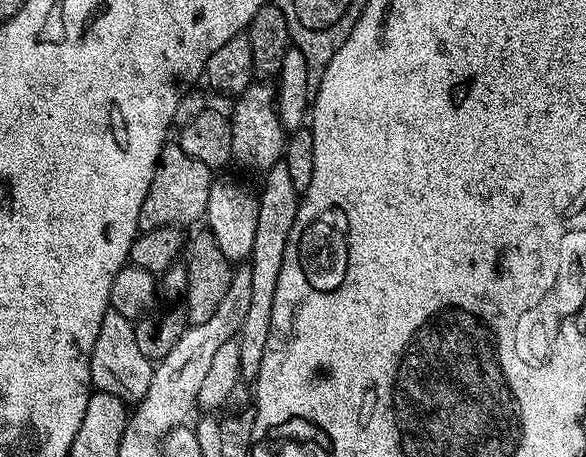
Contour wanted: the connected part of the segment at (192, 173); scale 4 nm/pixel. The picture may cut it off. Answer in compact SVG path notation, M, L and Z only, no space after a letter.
M178 142L164 144L159 160L155 163L153 182L149 182L149 194L145 194L145 202L141 202L140 229L148 232L184 226L194 220L202 221L207 214L212 179L213 169L205 166L205 162L197 162L197 158L185 154Z

